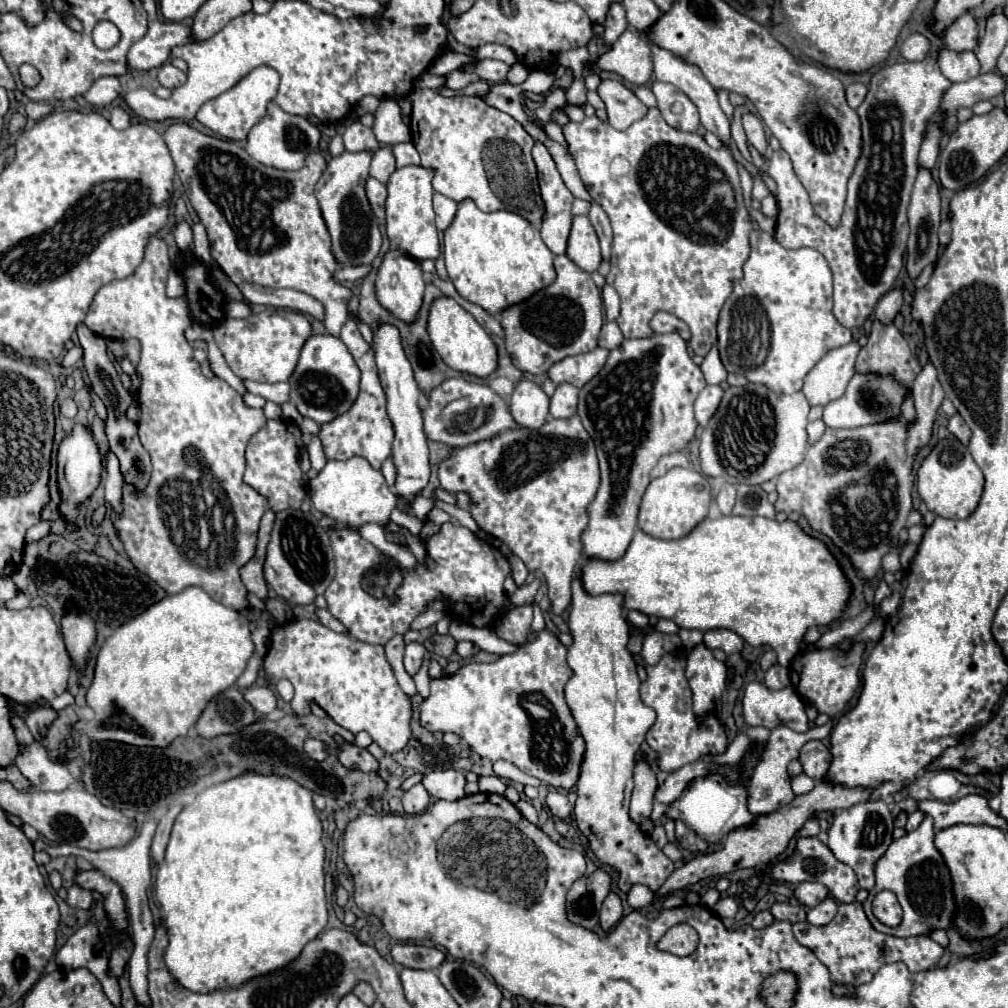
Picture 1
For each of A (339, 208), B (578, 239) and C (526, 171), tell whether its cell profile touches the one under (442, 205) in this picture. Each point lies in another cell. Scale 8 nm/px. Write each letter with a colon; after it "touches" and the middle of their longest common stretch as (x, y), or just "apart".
A: apart
B: apart
C: touches (446, 196)

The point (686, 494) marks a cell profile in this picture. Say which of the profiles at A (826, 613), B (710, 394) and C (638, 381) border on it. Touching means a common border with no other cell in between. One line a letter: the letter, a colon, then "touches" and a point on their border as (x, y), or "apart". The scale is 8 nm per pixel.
A: touches (670, 538)
B: apart
C: touches (640, 503)

